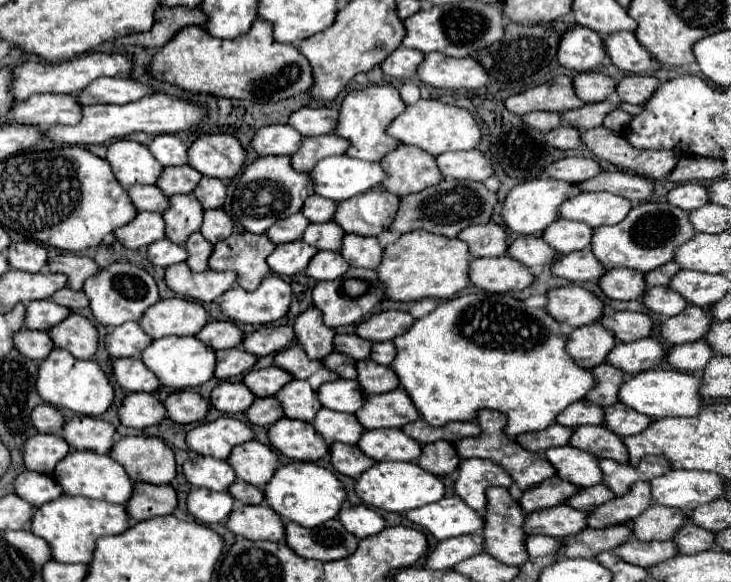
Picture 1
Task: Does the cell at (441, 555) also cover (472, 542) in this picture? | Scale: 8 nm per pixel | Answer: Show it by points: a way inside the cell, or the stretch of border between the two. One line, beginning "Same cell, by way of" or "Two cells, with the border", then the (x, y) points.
Same cell, by way of (455, 545)

